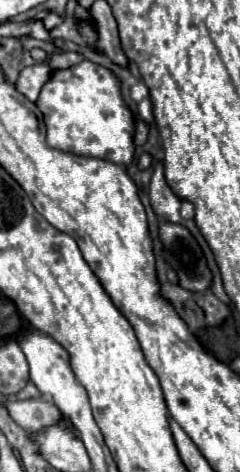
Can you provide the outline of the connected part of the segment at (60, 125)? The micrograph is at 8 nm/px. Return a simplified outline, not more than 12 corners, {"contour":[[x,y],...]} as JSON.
{"contour":[[56,70],[36,106],[52,148],[128,166],[116,76]]}

